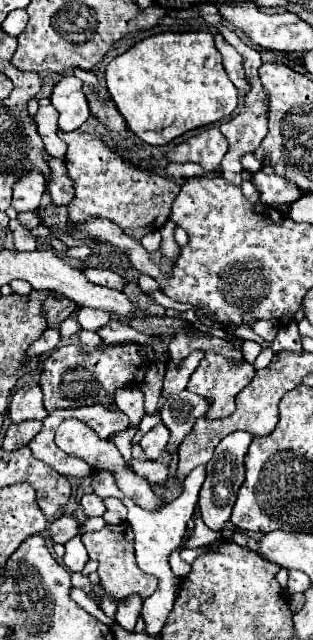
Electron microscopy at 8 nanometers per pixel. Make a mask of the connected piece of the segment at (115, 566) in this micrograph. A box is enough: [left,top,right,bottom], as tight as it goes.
[81,524,157,600]

